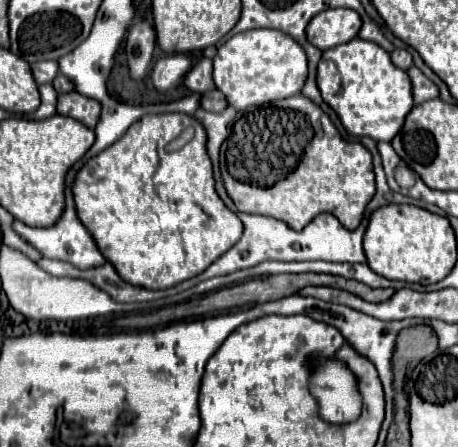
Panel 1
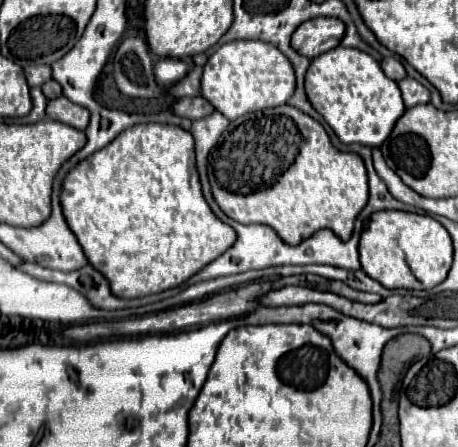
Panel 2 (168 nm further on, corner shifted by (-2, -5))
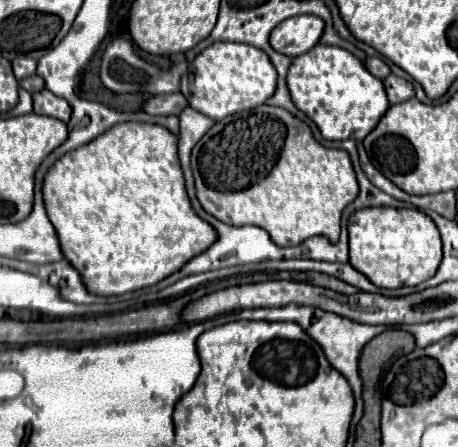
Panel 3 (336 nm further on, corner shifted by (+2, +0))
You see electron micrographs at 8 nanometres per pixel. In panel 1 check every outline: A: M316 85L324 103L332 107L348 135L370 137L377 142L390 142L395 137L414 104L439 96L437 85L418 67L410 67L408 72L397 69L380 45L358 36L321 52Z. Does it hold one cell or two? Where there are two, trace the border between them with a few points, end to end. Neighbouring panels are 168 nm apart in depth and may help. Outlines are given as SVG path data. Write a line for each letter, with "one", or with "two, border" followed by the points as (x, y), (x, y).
A: two, border (407, 72), (406, 74), (410, 81), (411, 97), (414, 103)

